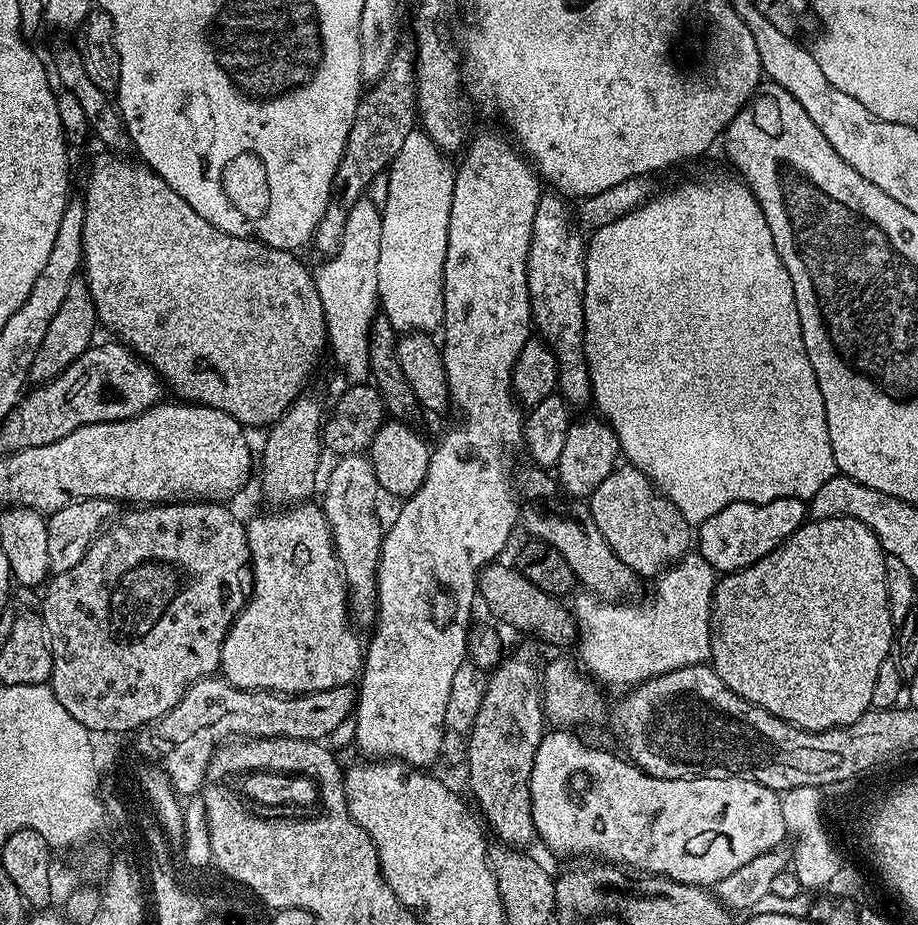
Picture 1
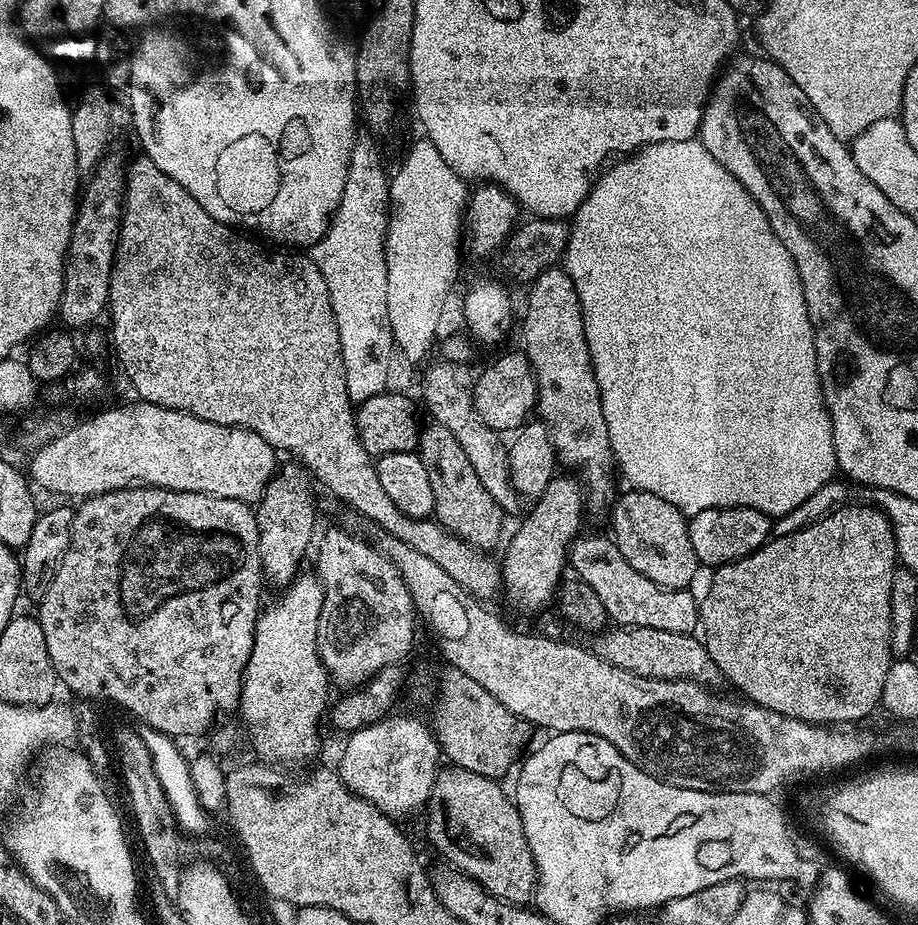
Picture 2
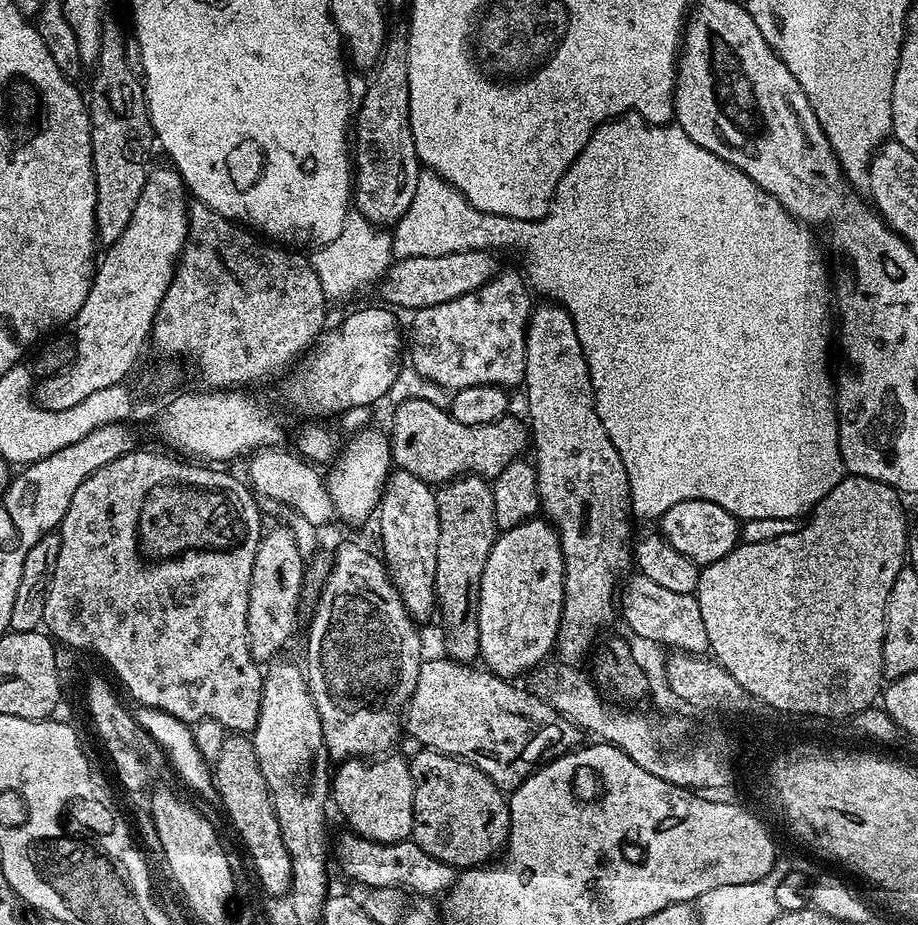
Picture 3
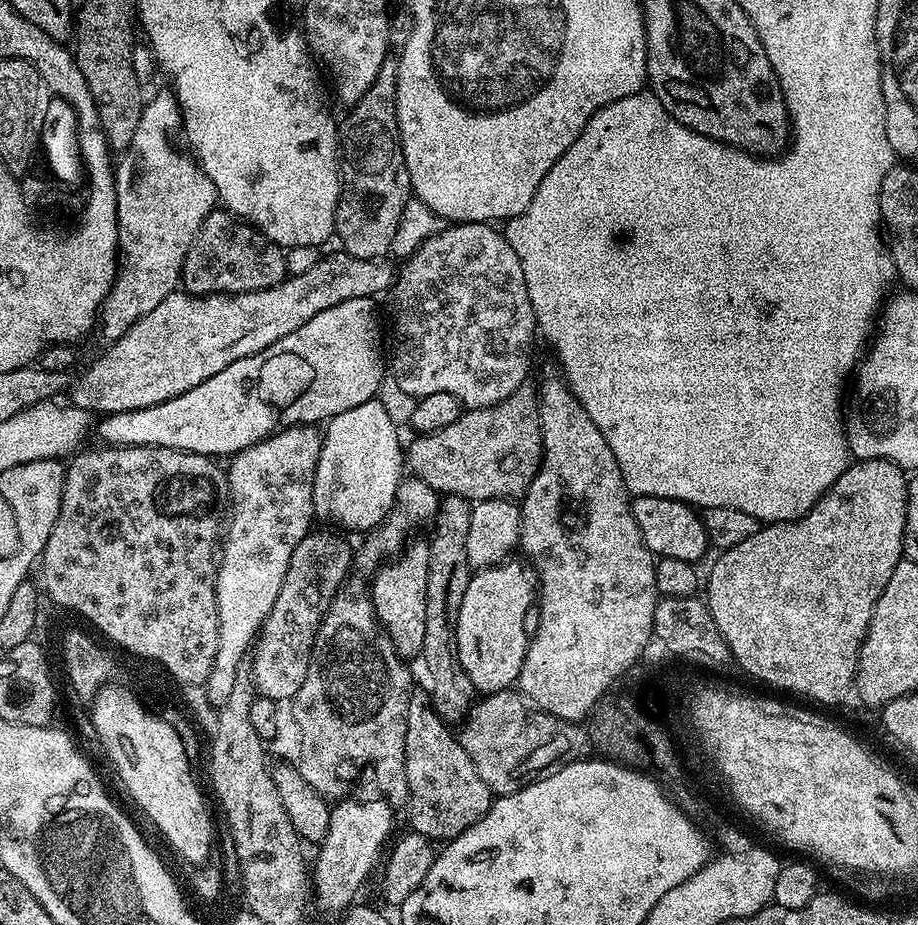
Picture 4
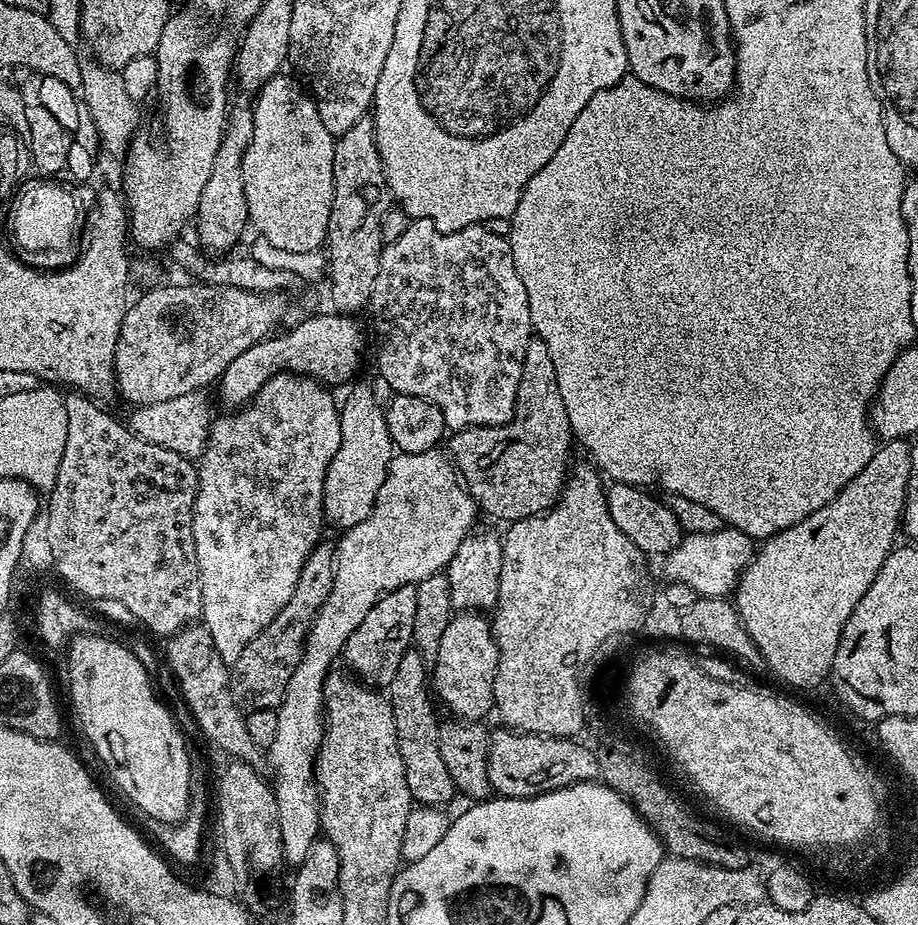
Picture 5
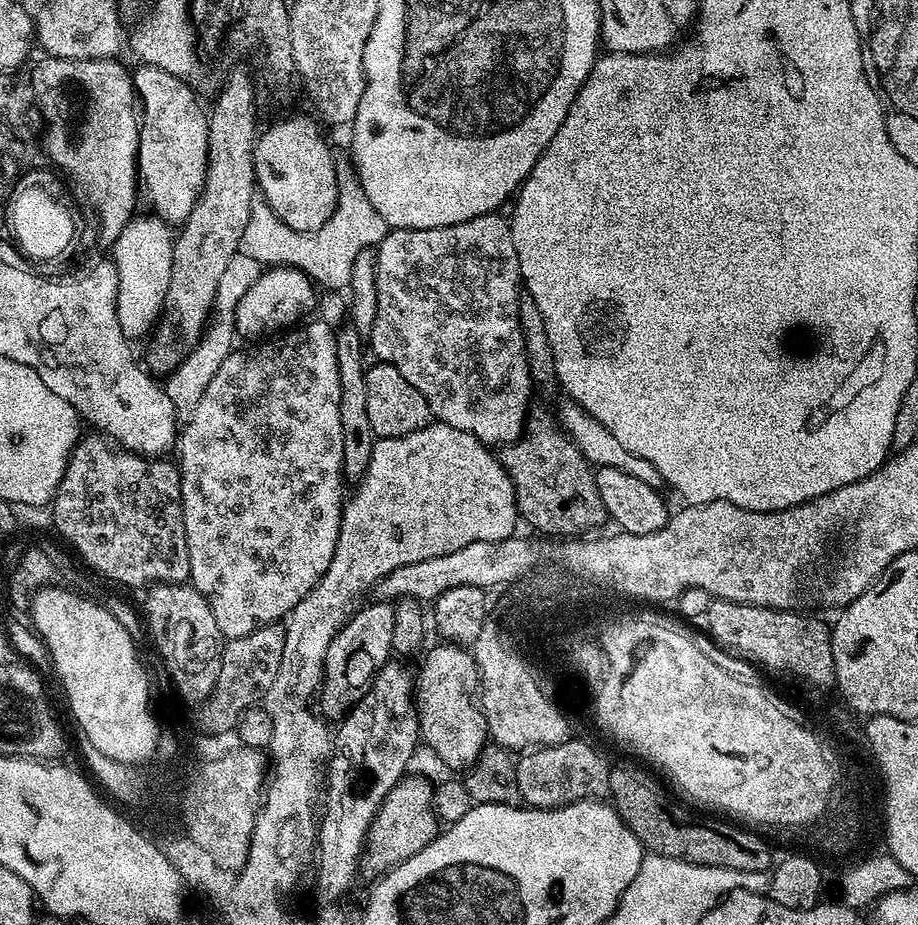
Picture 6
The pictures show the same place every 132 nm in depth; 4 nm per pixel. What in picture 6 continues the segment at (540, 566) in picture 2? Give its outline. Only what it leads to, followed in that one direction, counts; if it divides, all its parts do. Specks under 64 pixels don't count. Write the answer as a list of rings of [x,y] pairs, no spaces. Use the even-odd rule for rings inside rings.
[[[439,642],[424,656],[414,676],[414,699],[423,743],[448,768],[467,770],[489,743],[488,723],[478,707],[480,675],[467,647]]]

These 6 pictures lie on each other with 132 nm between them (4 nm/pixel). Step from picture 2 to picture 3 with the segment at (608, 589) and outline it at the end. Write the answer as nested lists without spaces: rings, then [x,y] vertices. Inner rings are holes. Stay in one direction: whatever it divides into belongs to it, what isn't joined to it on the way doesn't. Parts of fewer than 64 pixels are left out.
[[[632,575],[627,577],[628,585],[625,588],[623,585],[622,595],[618,600],[619,607],[620,604],[624,607],[624,620],[628,623],[629,633],[632,636],[653,639],[654,642],[677,652],[707,653],[709,646],[706,625],[702,623],[702,614],[698,611],[695,595],[665,590],[663,586],[658,586],[658,582],[650,582],[650,578]]]

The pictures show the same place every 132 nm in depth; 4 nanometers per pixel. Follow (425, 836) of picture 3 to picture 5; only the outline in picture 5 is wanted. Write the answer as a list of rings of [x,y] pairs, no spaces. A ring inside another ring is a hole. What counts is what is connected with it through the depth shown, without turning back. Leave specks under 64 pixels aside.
[[[410,648],[398,662],[397,673],[386,685],[386,695],[391,702],[396,741],[413,801],[417,805],[444,806],[458,791],[439,754],[438,738],[441,723],[434,710],[435,703],[430,695],[429,680],[428,664],[423,653]]]

